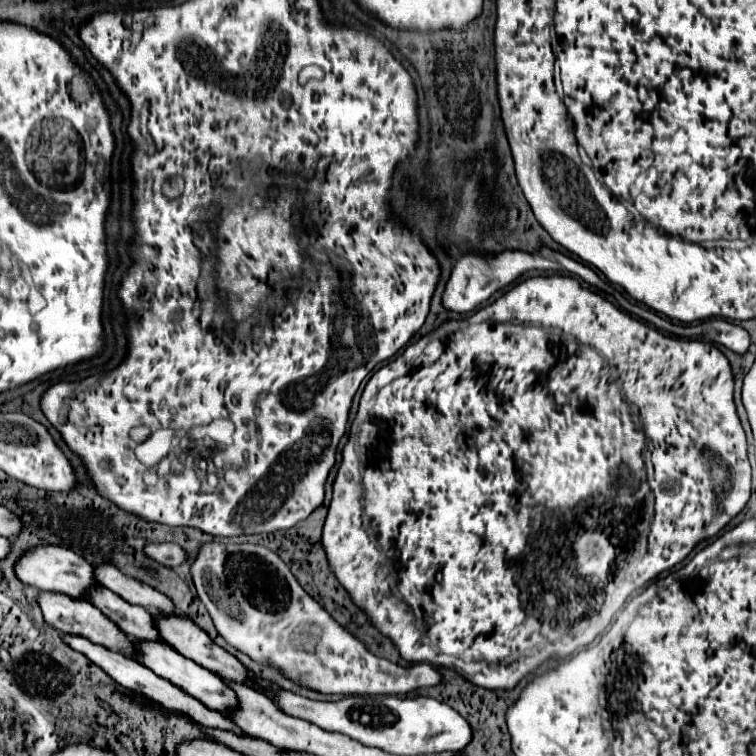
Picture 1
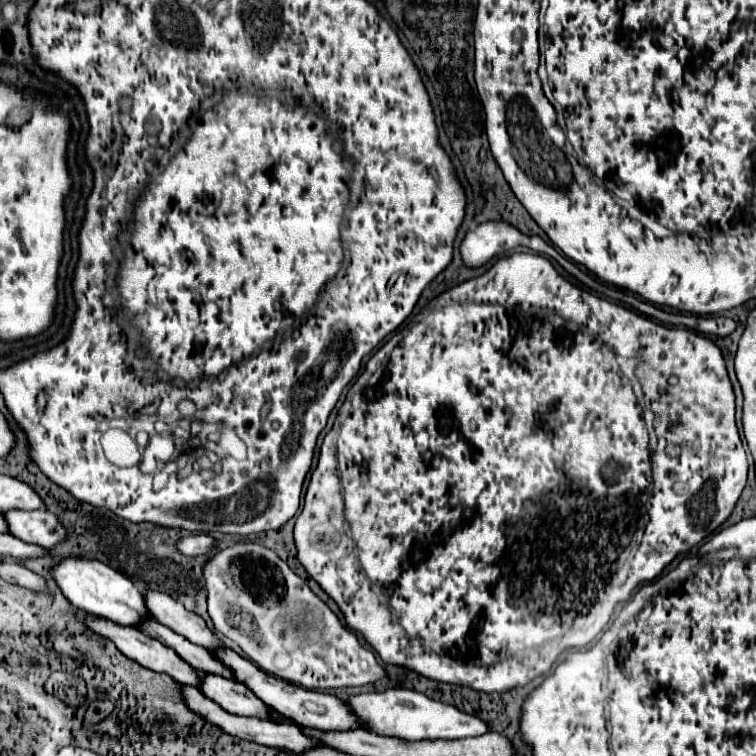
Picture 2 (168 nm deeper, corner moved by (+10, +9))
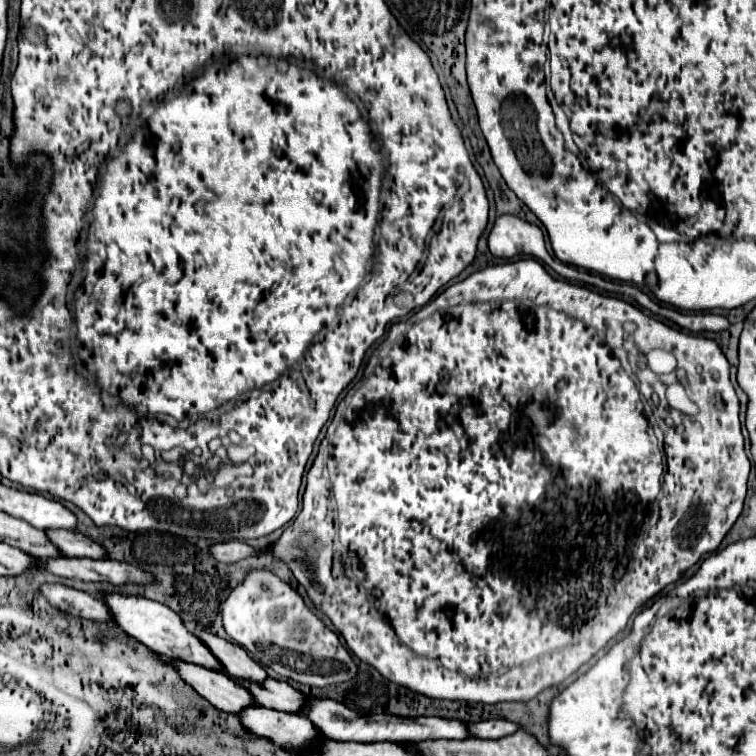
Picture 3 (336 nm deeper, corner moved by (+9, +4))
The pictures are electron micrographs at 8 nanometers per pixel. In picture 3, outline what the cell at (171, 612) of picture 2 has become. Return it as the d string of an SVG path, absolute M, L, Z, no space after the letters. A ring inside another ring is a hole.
M199 633L201 641L205 641L205 645L209 645L209 649L213 649L213 655L223 663L223 667L227 669L227 673L231 677L237 679L245 679L251 683L263 683L267 677L267 671L239 645L229 643L221 637L215 637L211 633Z

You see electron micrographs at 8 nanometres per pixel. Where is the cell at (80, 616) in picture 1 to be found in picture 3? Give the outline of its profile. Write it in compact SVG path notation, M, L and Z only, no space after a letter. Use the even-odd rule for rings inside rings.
M181 661L169 663L177 663L181 677L185 677L185 681L189 681L189 685L219 711L239 715L243 709L257 705L251 691L235 683L225 673L213 673L209 669L201 669L199 665L183 665Z

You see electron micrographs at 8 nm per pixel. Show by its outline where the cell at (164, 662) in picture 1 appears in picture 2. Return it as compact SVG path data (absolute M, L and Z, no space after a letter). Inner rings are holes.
M200 672L200 684L198 684L200 692L214 700L216 704L220 704L226 712L238 714L238 716L256 716L256 718L264 718L264 702L256 696L252 696L252 692L248 688L244 688L244 684L236 684L236 680L226 680L226 676L216 676L210 672Z

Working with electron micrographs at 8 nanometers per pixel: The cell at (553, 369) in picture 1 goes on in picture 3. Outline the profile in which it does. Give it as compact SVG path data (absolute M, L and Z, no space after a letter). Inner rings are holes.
M519 259L513 263L485 267L467 279L453 283L441 295L413 313L407 321L393 323L387 339L367 361L363 377L353 385L349 397L337 407L321 451L307 473L303 509L297 513L295 521L281 533L275 543L267 545L265 549L255 549L249 543L235 539L213 545L211 553L221 563L235 563L245 557L263 553L269 553L275 559L287 563L295 579L305 587L313 605L331 619L347 647L363 663L375 667L385 679L407 687L413 693L421 693L431 699L473 701L489 705L501 701L529 701L541 691L559 685L567 677L573 676L573 673L588 671L600 657L609 653L617 642L615 637L627 627L627 621L635 611L639 611L667 585L675 583L703 555L713 553L721 545L723 537L743 511L750 471L751 462L743 449L743 435L739 425L739 399L729 379L729 361L713 339L687 335L679 329L667 327L661 321L645 315L635 305L625 303L623 299L599 295L597 291L591 291L583 285L555 279L539 261ZM401 325L411 327L401 333ZM658 343L661 349L671 351L677 357L677 367L687 371L691 399L699 407L697 415L687 417L685 432L681 432L680 412L674 409L662 410L663 418L672 419L674 423L666 432L663 429L666 473L659 441L649 421L653 412L650 394L655 386L646 385L645 372L648 367L646 355ZM655 451L659 451L659 455L653 455ZM659 479L665 479L665 485L659 483ZM661 487L665 489L661 491ZM661 493L665 495L663 501ZM335 511L345 563L341 565L341 571L331 573L335 553ZM691 511L693 517L687 517Z

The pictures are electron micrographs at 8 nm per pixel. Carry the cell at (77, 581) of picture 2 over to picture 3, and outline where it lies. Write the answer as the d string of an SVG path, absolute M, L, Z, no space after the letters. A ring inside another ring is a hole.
M107 595L105 601L109 603L109 607L113 609L113 615L117 617L117 625L131 637L135 637L137 641L141 641L143 645L147 645L149 649L153 649L155 653L169 657L169 659L179 659L185 663L193 663L193 665L201 665L205 669L211 671L221 671L223 665L221 661L209 651L209 647L193 633L185 627L183 619L177 617L177 613L157 601L145 599L145 597L125 597L125 595Z

